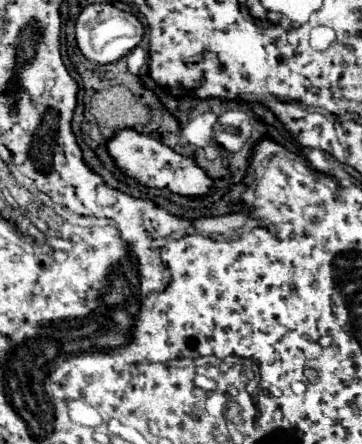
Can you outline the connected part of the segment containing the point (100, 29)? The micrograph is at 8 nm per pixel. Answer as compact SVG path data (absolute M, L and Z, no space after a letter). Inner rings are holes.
M90 4L86 6L76 22L76 42L82 54L96 62L96 64L110 64L126 56L130 50L134 50L144 36L142 22L132 14L118 10L112 4Z

